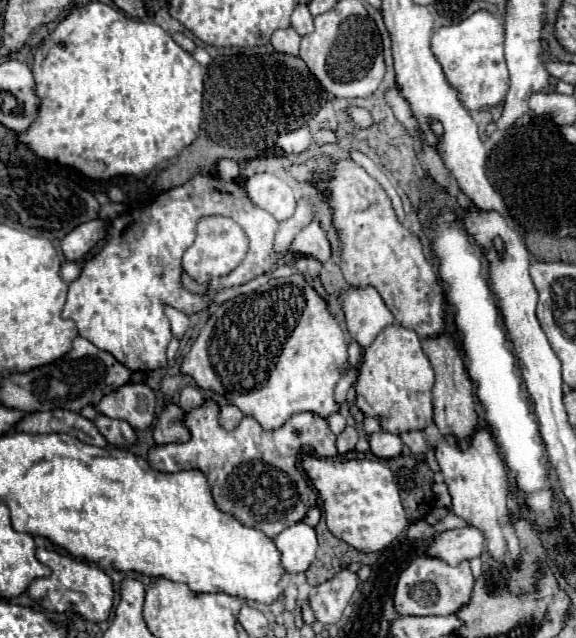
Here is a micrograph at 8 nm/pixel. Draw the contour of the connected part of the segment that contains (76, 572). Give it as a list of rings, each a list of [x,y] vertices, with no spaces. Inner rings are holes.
[[[45,548],[37,549],[36,558],[43,564],[48,564],[52,570],[48,578],[36,578],[28,588],[28,594],[36,602],[40,602],[44,610],[82,614],[90,622],[108,620],[112,604],[114,604],[114,586],[112,586],[112,578],[102,568],[57,550]]]

